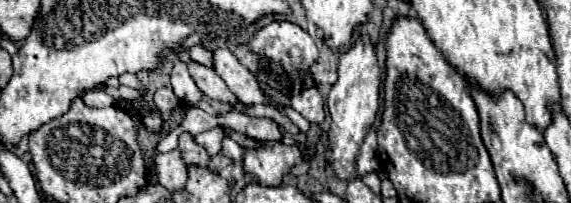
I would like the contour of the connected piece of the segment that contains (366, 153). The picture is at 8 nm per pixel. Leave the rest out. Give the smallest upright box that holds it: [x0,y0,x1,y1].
[357,129,377,177]

